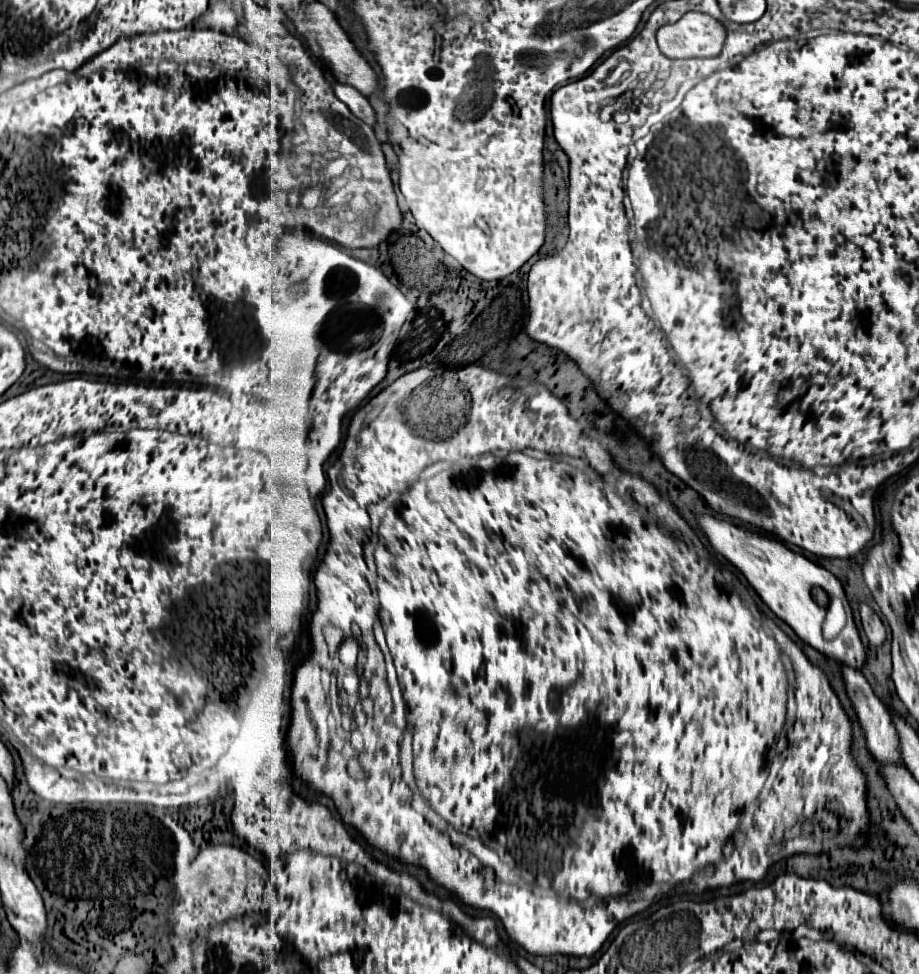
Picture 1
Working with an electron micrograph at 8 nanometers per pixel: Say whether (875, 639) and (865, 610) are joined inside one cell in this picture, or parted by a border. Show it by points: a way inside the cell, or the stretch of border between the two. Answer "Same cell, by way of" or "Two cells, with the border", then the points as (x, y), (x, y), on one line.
Same cell, by way of (874, 625)

